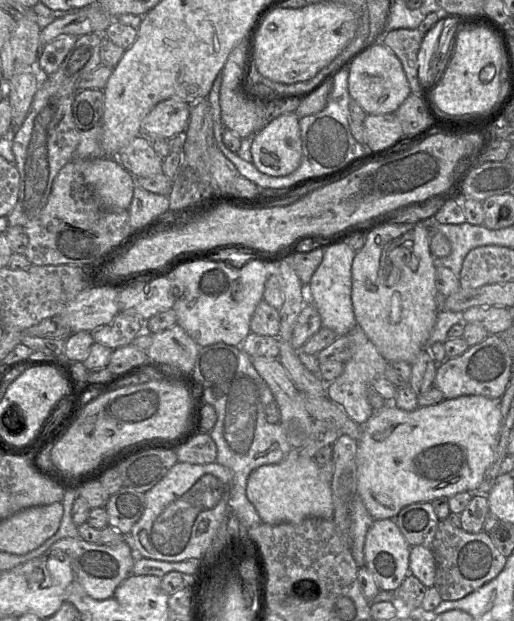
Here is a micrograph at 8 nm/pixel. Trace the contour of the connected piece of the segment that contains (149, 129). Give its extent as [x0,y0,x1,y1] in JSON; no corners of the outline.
[142,98,191,140]

